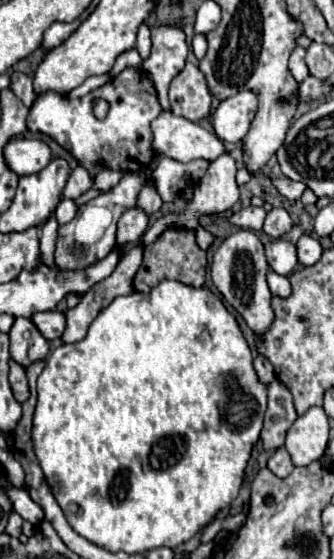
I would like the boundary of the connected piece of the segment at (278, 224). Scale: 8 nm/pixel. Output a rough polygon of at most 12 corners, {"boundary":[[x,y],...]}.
{"boundary":[[272,208],[264,222],[264,232],[280,238],[292,228],[284,208]]}

